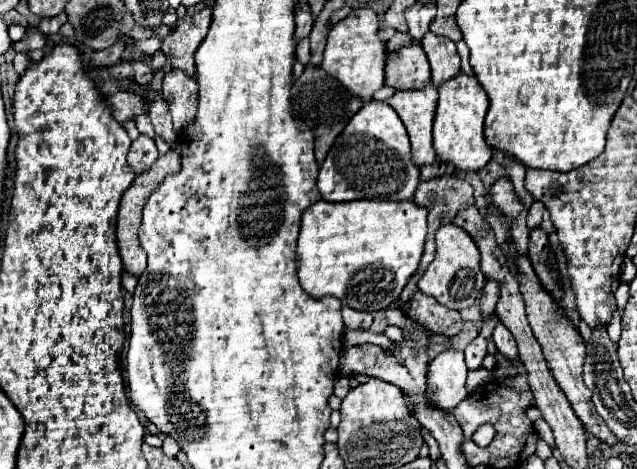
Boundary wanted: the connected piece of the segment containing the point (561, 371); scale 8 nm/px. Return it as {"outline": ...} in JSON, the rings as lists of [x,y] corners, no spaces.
{"outline":[[[520,258],[520,260],[514,260],[514,262],[516,262],[518,270],[520,270],[518,282],[520,282],[520,292],[522,292],[524,304],[526,304],[526,316],[528,316],[528,322],[530,322],[530,328],[532,328],[536,340],[542,346],[544,358],[548,362],[548,368],[552,370],[556,382],[564,390],[568,402],[572,404],[576,416],[582,420],[584,428],[588,432],[592,432],[596,438],[600,438],[602,442],[616,444],[618,442],[616,436],[608,430],[608,426],[602,422],[602,418],[596,414],[596,410],[592,406],[592,392],[582,382],[582,362],[584,362],[584,356],[586,356],[582,336],[572,328],[572,324],[564,316],[564,312],[560,312],[560,308],[556,306],[556,300],[542,288],[542,284],[540,284],[532,264],[528,262],[528,258]]]}

